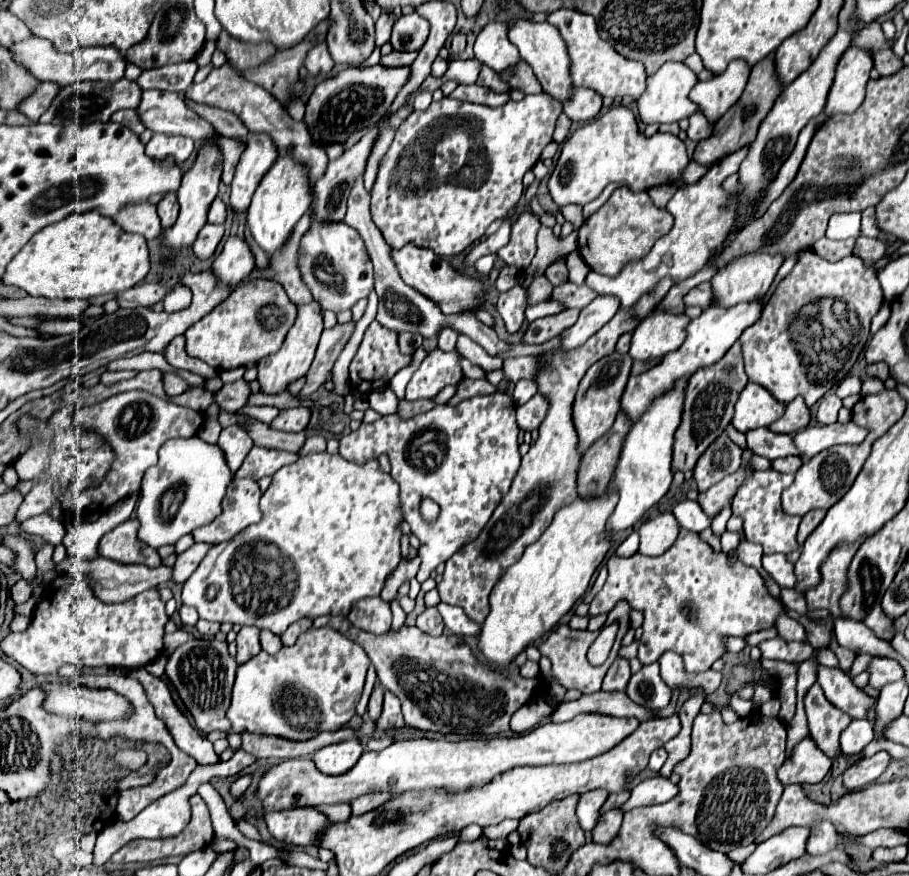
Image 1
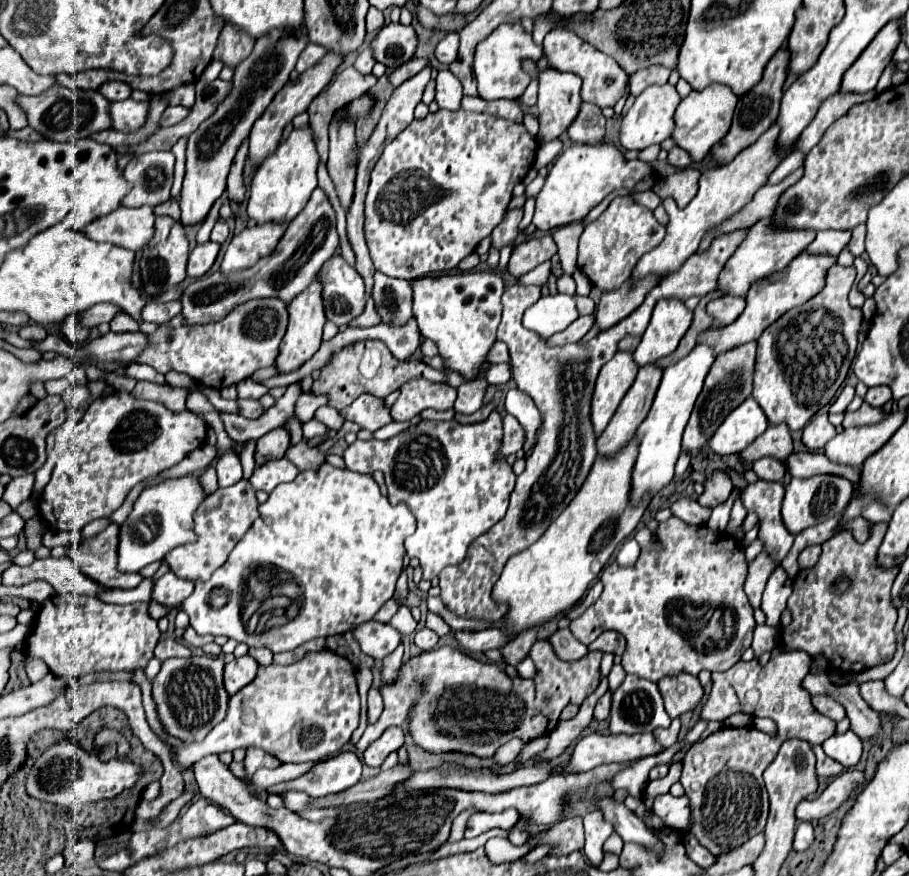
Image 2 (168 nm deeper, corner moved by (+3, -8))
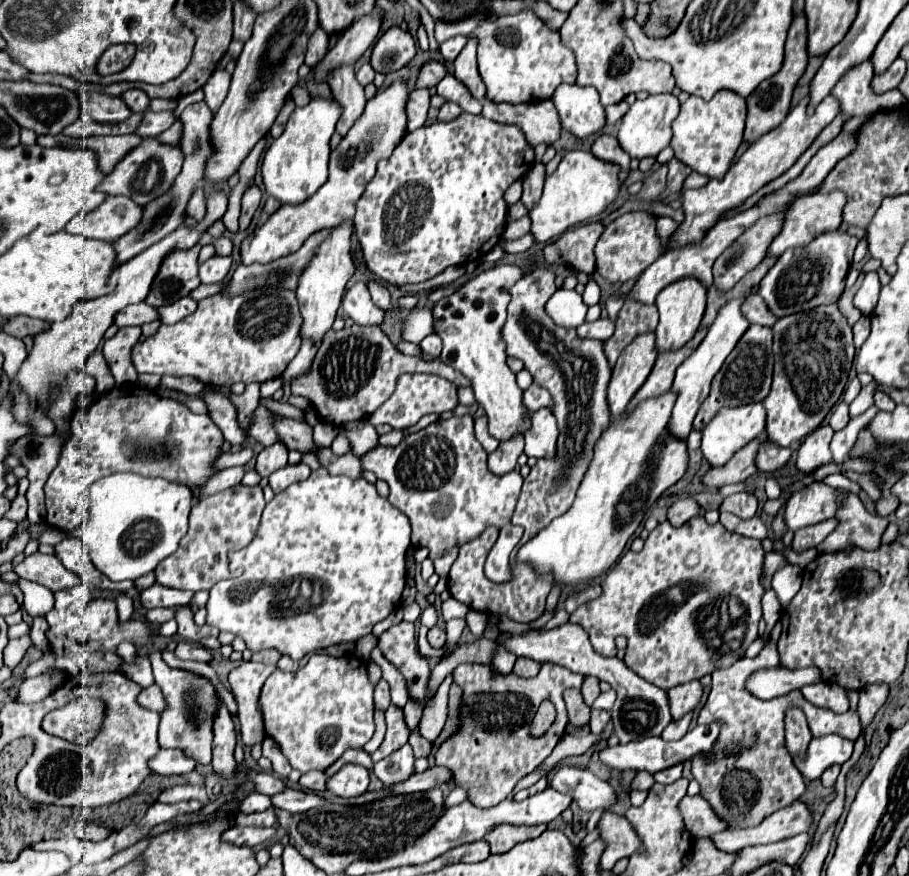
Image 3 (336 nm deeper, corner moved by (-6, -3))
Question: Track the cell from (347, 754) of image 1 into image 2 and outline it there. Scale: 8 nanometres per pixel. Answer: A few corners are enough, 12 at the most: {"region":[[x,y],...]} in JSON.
{"region":[[356,752],[318,762],[300,778],[268,788],[268,794],[302,790],[312,798],[354,786],[362,774]]}

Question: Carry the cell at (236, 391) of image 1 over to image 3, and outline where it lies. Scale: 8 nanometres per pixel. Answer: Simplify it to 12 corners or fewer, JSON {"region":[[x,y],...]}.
{"region":[[279,417],[275,429],[287,449],[315,453],[307,423]]}

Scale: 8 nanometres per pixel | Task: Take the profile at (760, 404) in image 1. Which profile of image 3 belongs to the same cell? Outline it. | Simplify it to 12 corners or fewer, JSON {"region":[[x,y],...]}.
{"region":[[761,403],[719,409],[703,429],[703,457],[721,467],[765,431]]}

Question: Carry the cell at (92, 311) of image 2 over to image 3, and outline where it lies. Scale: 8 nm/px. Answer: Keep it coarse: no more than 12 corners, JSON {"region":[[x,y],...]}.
{"region":[[147,303],[127,305],[115,317],[117,327],[157,321],[159,313]]}

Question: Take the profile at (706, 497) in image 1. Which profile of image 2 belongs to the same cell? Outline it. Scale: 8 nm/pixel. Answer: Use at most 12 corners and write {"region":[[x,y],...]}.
{"region":[[692,498],[676,500],[674,516],[696,526],[706,524],[712,508]]}

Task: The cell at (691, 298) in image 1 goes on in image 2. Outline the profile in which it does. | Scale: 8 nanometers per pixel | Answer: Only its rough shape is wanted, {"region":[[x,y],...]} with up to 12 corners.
{"region":[[720,296],[706,312],[716,324],[734,322],[744,310],[744,298]]}

